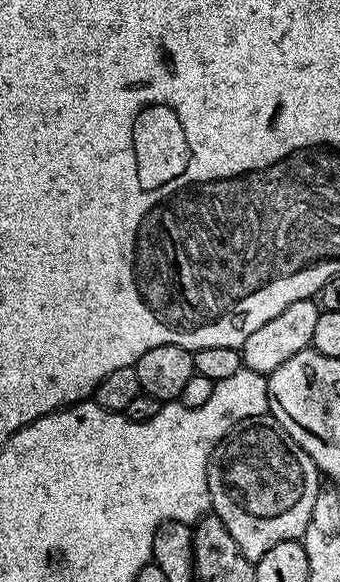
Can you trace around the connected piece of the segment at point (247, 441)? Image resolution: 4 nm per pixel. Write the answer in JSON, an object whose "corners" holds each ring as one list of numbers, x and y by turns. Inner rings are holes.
{"corners":[[267,413,243,420,213,449,207,484,212,513,223,520,243,556,256,564,275,544,304,539,323,475,311,456]]}

